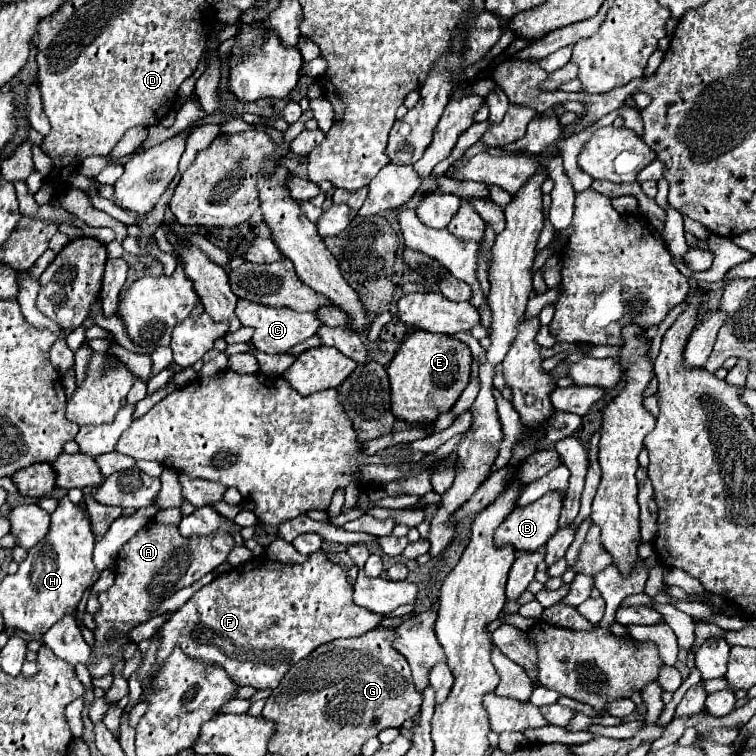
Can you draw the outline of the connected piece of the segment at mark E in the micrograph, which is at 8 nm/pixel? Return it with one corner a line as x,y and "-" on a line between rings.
414,330
394,354
388,376
392,386
392,412
406,422
430,424
438,414
448,412
462,390
468,386
472,368
472,352
468,344
448,334
432,334
426,330

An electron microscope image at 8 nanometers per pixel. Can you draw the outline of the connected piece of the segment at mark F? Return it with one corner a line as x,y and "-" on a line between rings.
322,552
312,554
304,564
282,564
268,556
256,556
244,566
238,566
228,574
216,576
208,586
200,588
180,610
172,614
172,618
162,626
162,646
158,650
154,668
142,682
142,688
146,690
150,686
156,666
172,652
176,644
182,646
182,650
190,658
224,668
232,680
238,680
240,686
254,686
258,690
276,688
284,672
320,644
336,638
362,636
364,632
376,628
382,618
384,616
378,616
354,604
352,586
346,578
346,568
326,560

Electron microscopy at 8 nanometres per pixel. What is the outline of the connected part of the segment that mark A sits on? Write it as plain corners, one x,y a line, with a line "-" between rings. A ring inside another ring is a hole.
150,522
138,530
120,550
120,554
126,554
126,558
116,560
114,584
100,594
100,610
94,614
96,628
92,646
92,656
96,662
88,664
90,678
110,674
114,664
124,658
122,648
132,644
128,632
134,626
148,622
160,604
174,592
194,584
216,566
220,566
228,558
234,544
234,538
226,532
184,538
176,526
164,526
156,522

